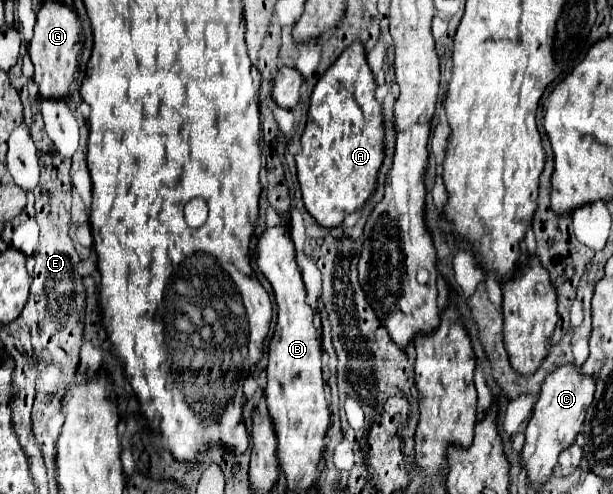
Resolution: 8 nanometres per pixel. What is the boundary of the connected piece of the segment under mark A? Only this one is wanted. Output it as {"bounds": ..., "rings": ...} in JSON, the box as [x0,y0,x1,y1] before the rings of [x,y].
{"bounds":[295,41,385,227],"rings":[[[355,41],[321,75],[321,79],[313,89],[311,105],[307,111],[307,123],[301,135],[301,151],[295,155],[295,163],[297,163],[297,179],[303,203],[307,211],[323,227],[341,225],[349,213],[363,207],[363,203],[369,199],[369,195],[377,185],[377,173],[385,157],[385,127],[383,127],[381,105],[375,99],[375,87],[377,87],[375,77],[367,65],[365,49],[361,41]]]}

